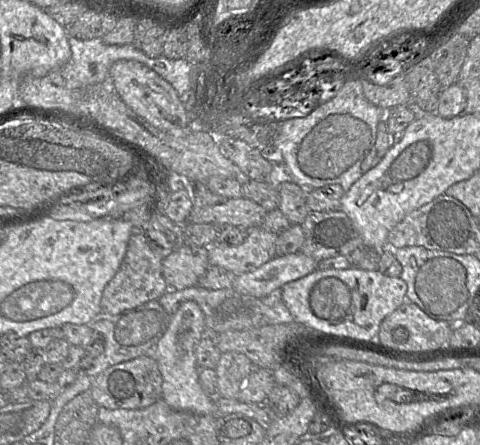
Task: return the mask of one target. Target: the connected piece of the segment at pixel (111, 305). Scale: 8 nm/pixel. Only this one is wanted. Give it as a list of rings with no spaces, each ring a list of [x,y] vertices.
[[[133,226],[133,233],[129,238],[121,266],[103,290],[101,297],[103,314],[117,315],[148,301],[159,299],[168,290],[162,275],[162,259],[149,247],[141,226],[138,228]]]

